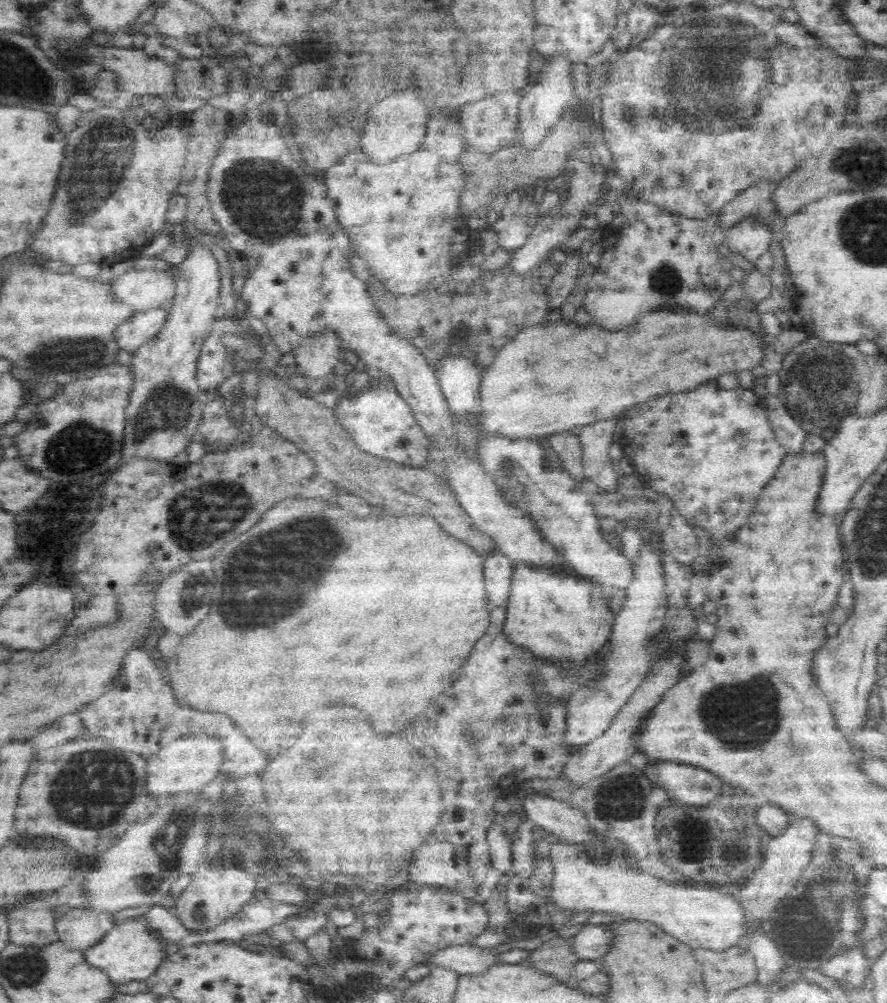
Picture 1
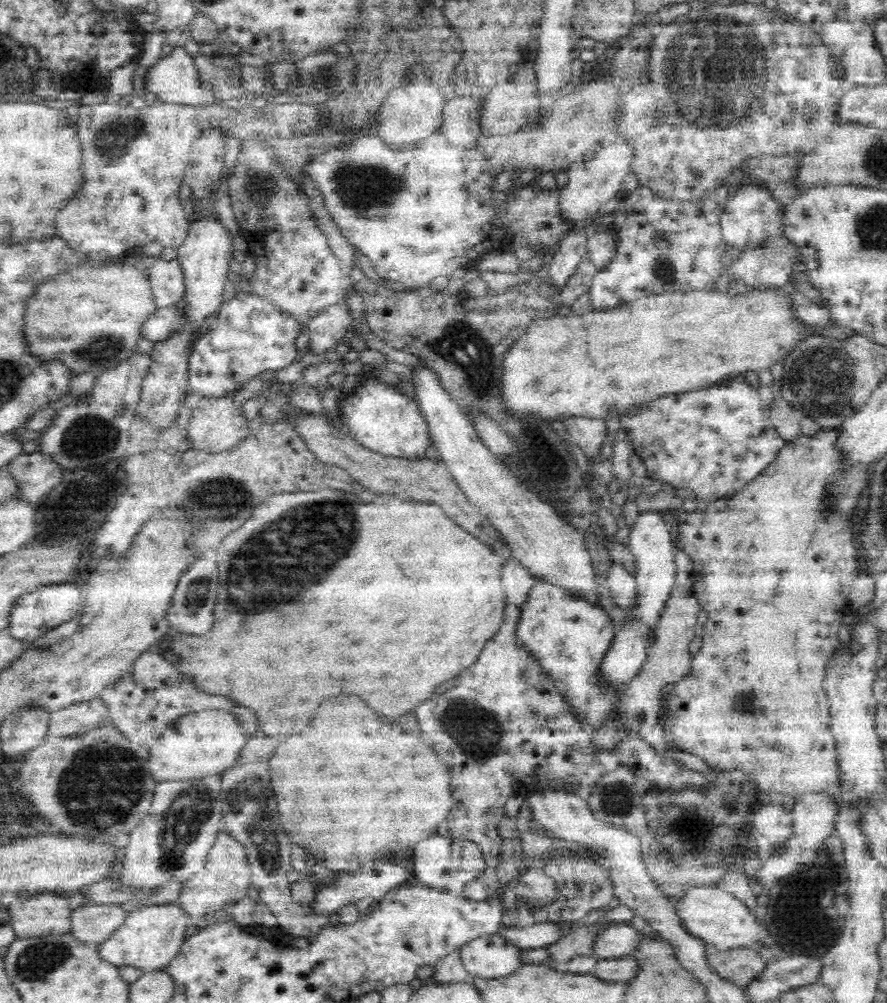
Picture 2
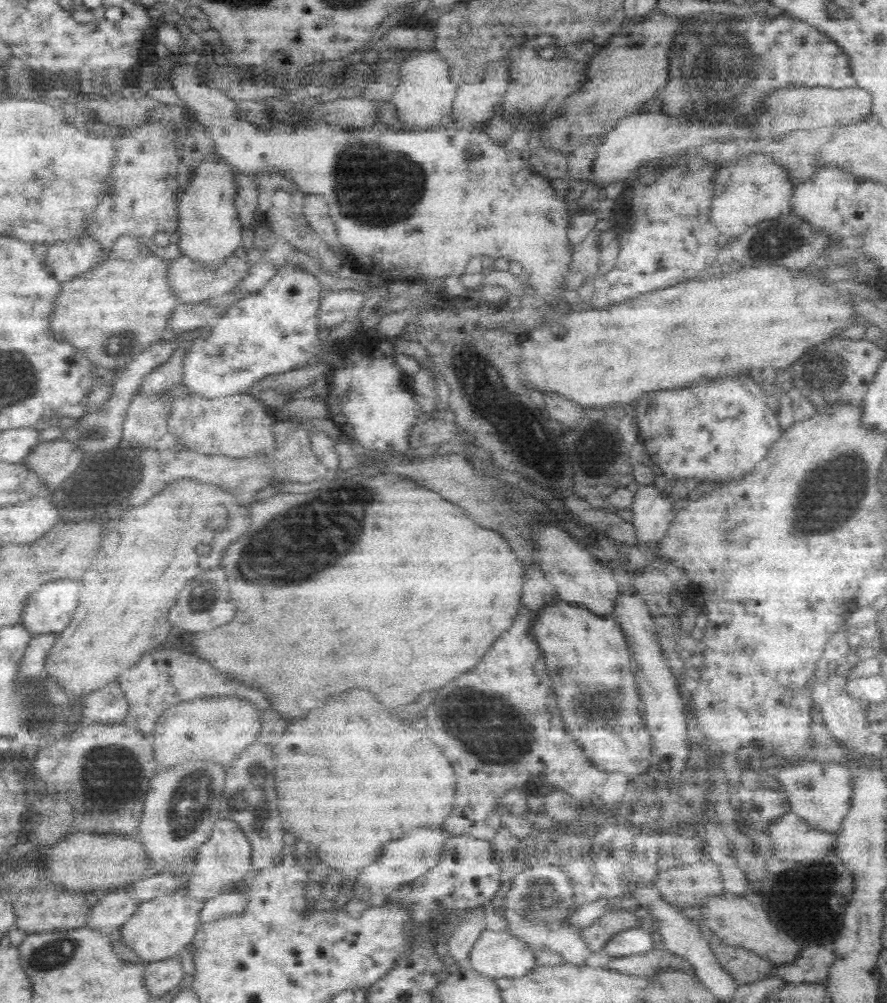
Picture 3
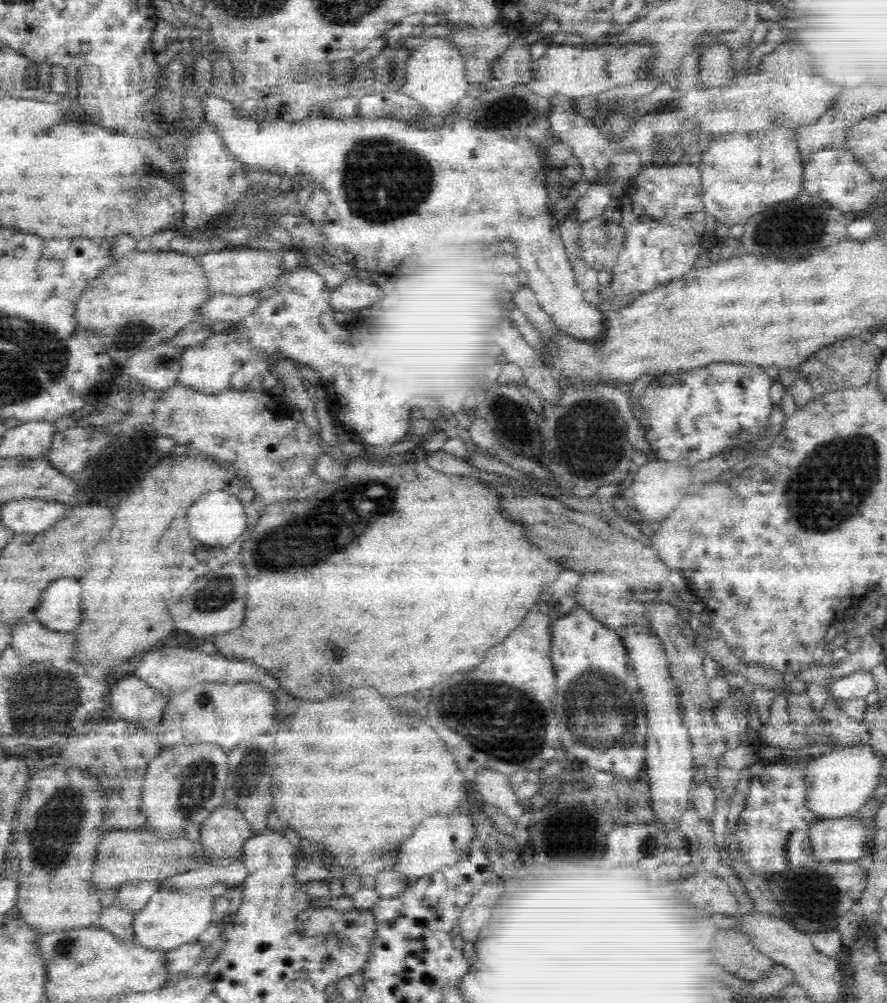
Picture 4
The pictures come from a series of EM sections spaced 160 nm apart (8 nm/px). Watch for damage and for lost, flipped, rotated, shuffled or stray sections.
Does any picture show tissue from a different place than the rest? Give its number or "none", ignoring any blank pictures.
none

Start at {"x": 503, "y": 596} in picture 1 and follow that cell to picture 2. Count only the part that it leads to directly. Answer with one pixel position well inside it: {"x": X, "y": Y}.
{"x": 519, "y": 582}

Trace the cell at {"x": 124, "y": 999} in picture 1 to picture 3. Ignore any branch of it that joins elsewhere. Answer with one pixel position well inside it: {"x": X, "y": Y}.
{"x": 162, "y": 977}

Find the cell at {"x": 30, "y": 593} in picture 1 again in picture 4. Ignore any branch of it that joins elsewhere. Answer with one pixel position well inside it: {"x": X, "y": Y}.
{"x": 62, "y": 606}

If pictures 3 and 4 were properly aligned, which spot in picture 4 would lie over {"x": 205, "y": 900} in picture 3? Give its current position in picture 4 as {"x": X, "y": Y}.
{"x": 205, "y": 900}

